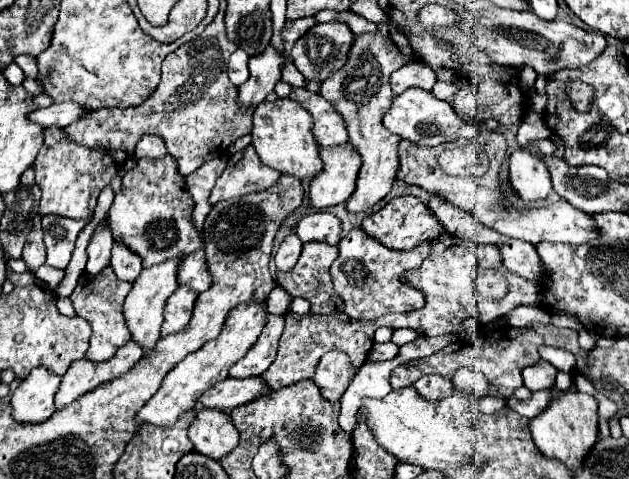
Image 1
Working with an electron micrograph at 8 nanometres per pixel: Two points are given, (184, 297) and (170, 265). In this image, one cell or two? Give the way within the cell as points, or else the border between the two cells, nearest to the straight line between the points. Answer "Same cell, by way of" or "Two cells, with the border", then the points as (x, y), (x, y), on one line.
Two cells, with the border (161, 337), (160, 329), (164, 322), (164, 309), (166, 301), (173, 295), (173, 292), (175, 292), (175, 290), (177, 290), (177, 288), (180, 285)

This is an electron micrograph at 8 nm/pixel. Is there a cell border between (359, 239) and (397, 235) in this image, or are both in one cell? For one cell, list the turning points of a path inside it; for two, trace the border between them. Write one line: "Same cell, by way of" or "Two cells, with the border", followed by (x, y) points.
Two cells, with the border (361, 228), (369, 236), (379, 240), (382, 245), (388, 246), (393, 250), (402, 251), (412, 250), (417, 244), (434, 240), (441, 235)

